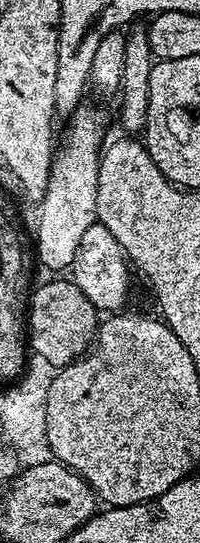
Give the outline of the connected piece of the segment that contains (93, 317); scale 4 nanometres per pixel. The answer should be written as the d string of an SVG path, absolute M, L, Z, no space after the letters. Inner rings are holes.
M71 279L50 280L29 297L26 332L29 349L45 357L56 369L68 366L88 352L99 329L100 316L97 308L84 296Z

